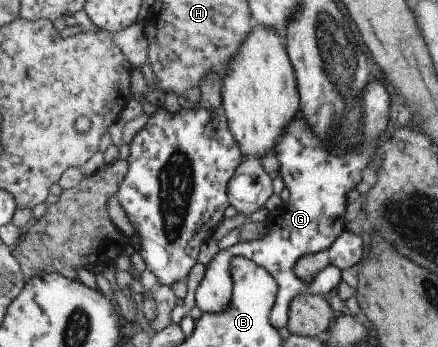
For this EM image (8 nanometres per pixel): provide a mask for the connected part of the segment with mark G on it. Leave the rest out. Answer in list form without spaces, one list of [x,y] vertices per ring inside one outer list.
[[[379,79],[368,81],[362,87],[357,101],[362,140],[356,148],[343,150],[343,153],[331,153],[326,142],[320,142],[304,120],[304,115],[299,112],[299,107],[295,115],[290,117],[273,153],[278,161],[278,175],[289,192],[289,199],[268,213],[263,221],[267,234],[262,239],[237,242],[225,250],[219,250],[206,264],[205,273],[194,292],[195,306],[201,313],[218,312],[228,306],[232,288],[230,262],[239,257],[266,269],[275,280],[278,293],[268,313],[268,322],[275,329],[286,327],[288,307],[293,297],[301,293],[322,296],[338,286],[340,269],[335,266],[326,266],[310,283],[303,283],[293,274],[293,265],[304,255],[327,249],[342,232],[346,193],[361,181],[361,171],[370,164],[379,136],[389,128],[389,93]]]

